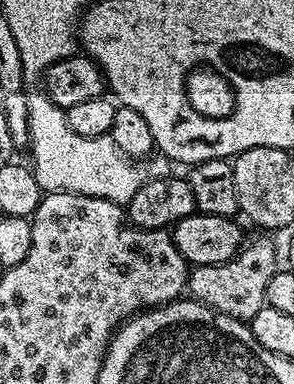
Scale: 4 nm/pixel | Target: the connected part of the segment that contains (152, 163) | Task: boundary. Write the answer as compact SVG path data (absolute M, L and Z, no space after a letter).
M42 90L31 91L27 96L29 109L30 162L37 177L37 185L46 193L64 191L89 197L101 197L105 201L113 201L120 205L130 204L133 193L141 189L141 185L149 179L160 179L172 174L173 164L166 155L158 153L140 161L131 159L111 139L110 135L101 137L77 137L67 124L66 110L57 105Z

